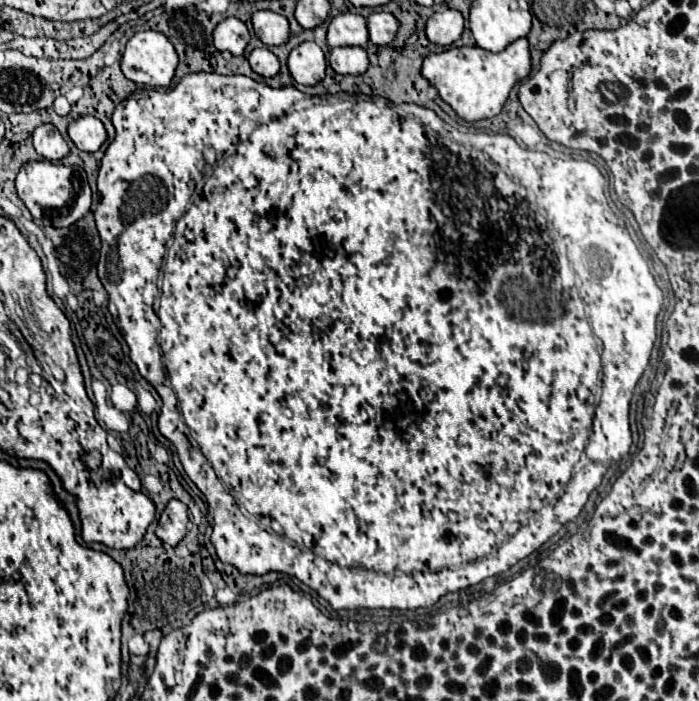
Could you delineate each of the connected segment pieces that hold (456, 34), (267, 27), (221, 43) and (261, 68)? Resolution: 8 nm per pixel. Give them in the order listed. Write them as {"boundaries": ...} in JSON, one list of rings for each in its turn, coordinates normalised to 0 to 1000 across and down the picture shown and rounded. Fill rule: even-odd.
{"boundaries":[[[[649,13],[627,16],[609,33],[609,50],[615,61],[632,67],[644,67],[649,58],[655,58],[661,44],[664,44],[664,24],[658,16]]],[[[366,16],[361,21],[361,36],[372,58],[383,67],[406,64],[412,58],[415,33],[406,21],[398,21],[392,16]]],[[[338,24],[320,27],[306,41],[306,64],[312,73],[329,73],[332,78],[346,78],[355,61],[358,61],[358,47],[352,36]]],[[[375,67],[375,70],[363,70],[361,76],[358,76],[358,96],[369,104],[369,107],[375,107],[375,110],[392,110],[392,107],[398,107],[398,101],[401,101],[401,87],[398,87],[398,81],[383,70],[383,67]]]]}

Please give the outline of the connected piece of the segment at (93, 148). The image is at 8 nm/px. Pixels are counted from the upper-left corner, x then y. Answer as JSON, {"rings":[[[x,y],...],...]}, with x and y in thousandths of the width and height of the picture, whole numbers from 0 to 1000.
{"rings":[[[132,164],[103,173],[97,181],[97,193],[106,201],[106,207],[123,218],[137,218],[155,195],[146,173],[134,170]]]}

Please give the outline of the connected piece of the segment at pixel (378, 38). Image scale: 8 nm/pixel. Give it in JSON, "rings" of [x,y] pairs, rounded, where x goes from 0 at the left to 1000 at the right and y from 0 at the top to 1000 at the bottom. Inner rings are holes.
{"rings":[[[552,16],[532,19],[526,24],[526,44],[529,44],[529,61],[535,64],[558,64],[572,41],[572,30]]]}

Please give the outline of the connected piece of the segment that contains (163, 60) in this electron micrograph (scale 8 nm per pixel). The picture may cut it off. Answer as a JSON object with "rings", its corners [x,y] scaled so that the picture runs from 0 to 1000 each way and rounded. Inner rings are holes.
{"rings":[[[226,44],[195,47],[175,81],[175,104],[192,118],[217,124],[240,124],[252,93],[255,78],[249,64]]]}

